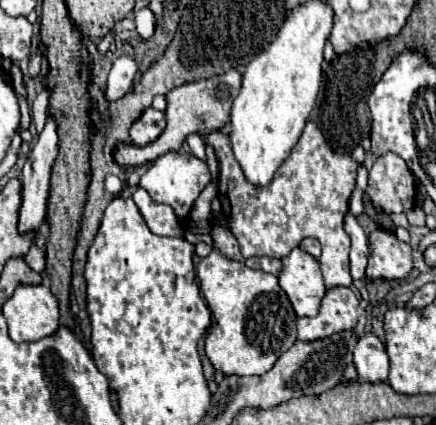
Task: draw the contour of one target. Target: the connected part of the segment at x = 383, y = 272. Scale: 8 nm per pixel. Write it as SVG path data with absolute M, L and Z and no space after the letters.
M376 228L368 236L368 280L406 280L412 272L412 246L400 242L392 230Z

